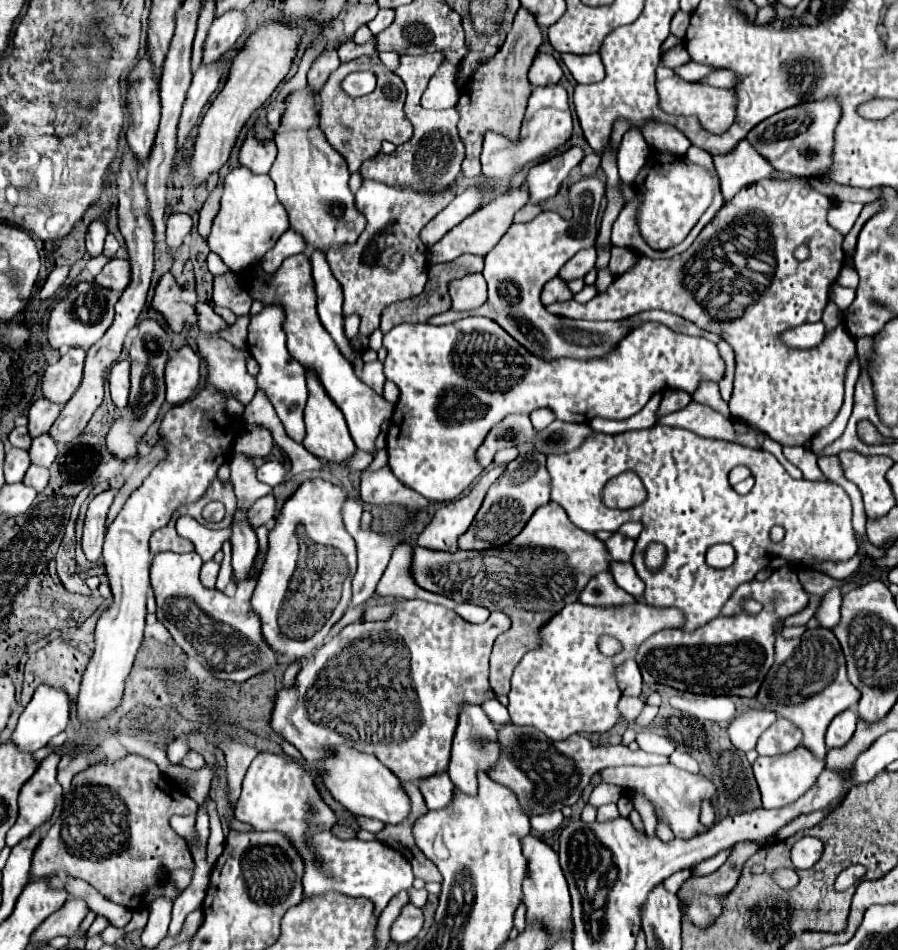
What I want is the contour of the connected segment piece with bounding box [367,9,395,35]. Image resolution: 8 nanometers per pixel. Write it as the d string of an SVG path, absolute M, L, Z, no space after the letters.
M379 9L377 17L367 25L371 29L373 35L379 35L383 29L387 29L395 19L395 11L393 9Z

